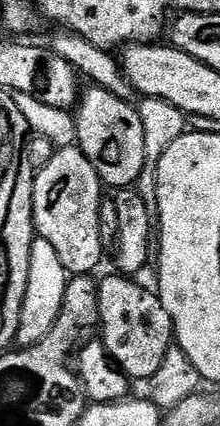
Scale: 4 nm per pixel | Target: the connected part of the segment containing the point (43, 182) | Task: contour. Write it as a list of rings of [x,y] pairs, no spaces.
[[[78,146],[61,147],[49,161],[49,165],[35,172],[35,230],[38,238],[49,241],[61,257],[68,276],[91,275],[103,259],[105,244],[101,234],[101,215],[105,184],[99,179],[97,169],[80,151]]]

